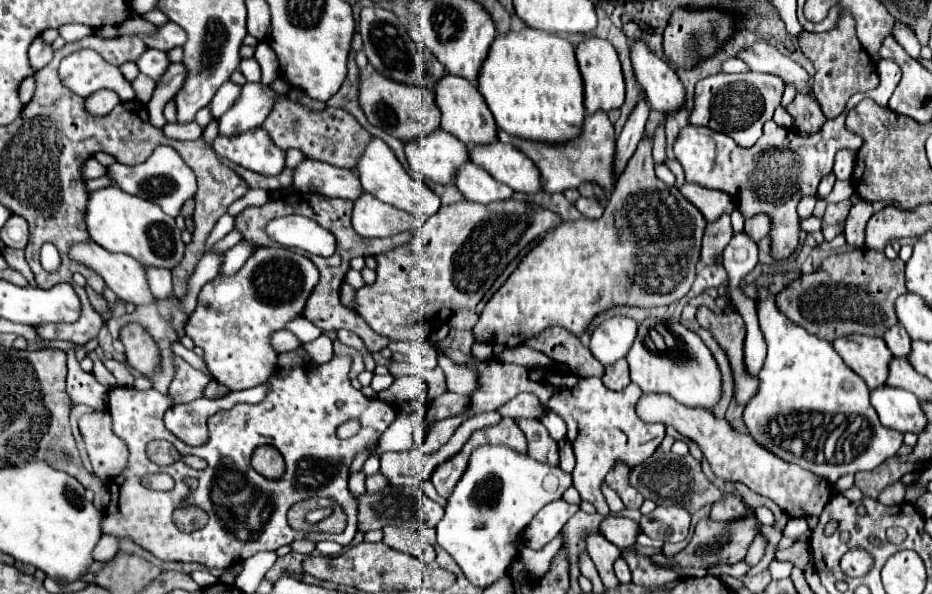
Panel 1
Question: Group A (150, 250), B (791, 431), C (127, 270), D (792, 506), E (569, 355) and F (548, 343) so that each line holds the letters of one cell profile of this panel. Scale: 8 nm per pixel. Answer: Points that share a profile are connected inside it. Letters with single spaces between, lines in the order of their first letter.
A
B
C
D
E F

